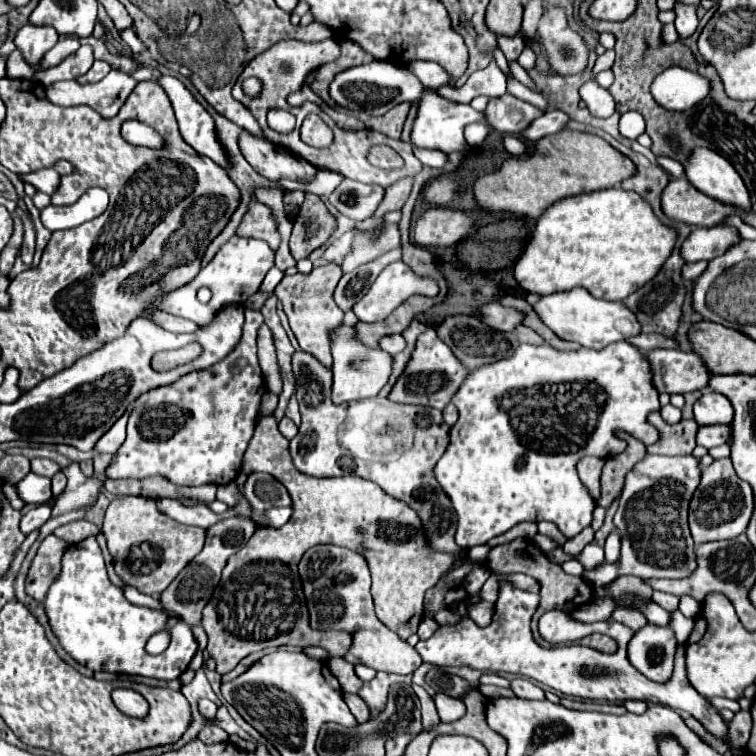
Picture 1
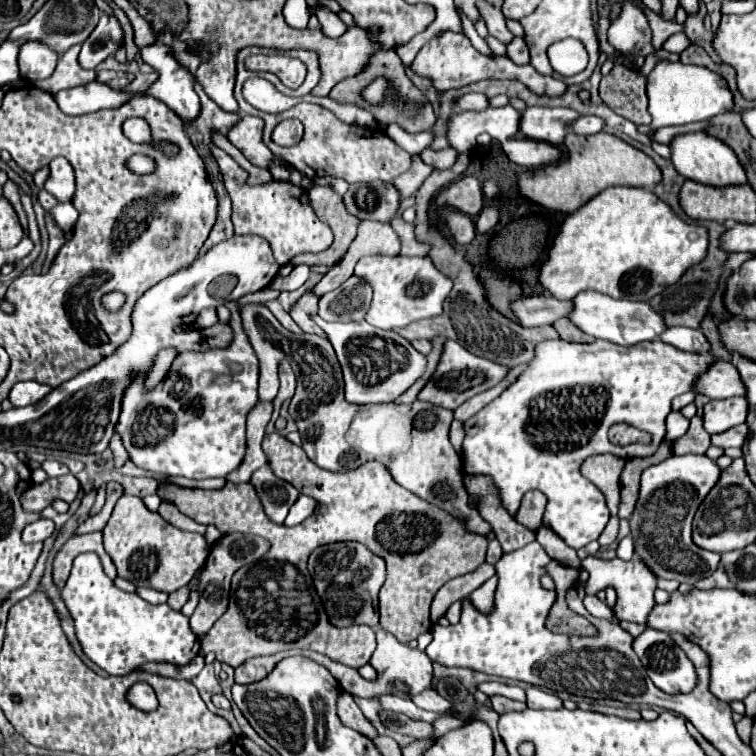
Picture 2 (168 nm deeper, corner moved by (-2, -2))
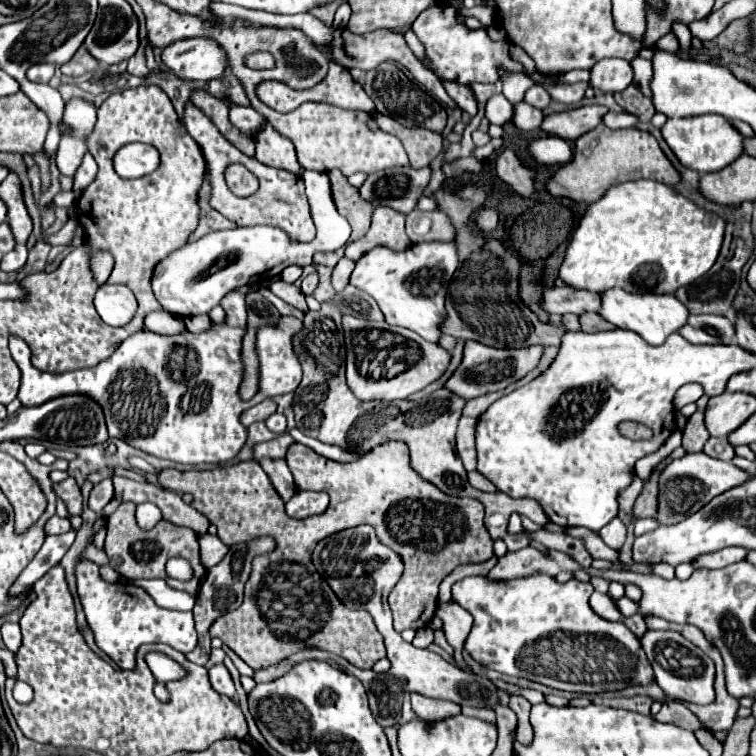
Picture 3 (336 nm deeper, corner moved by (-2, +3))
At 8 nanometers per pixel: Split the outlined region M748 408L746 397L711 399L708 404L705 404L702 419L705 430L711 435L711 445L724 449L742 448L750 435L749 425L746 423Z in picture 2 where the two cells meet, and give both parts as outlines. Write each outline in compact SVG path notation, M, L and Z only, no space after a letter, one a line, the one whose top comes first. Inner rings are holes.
M746 397L711 399L705 404L702 416L705 430L709 435L721 434L746 423L748 408Z
M747 423L738 424L733 428L729 428L721 434L711 435L711 445L727 448L742 448L746 444L746 440L750 435L749 425Z

